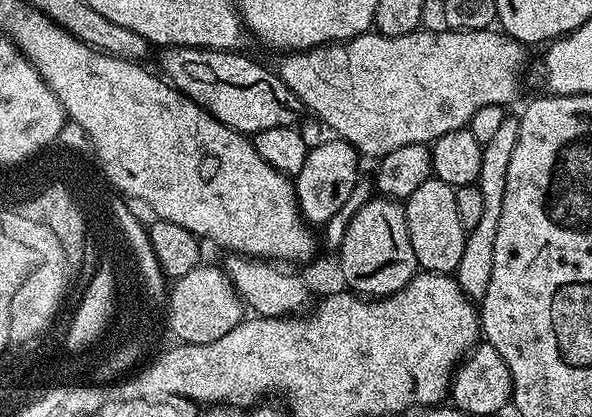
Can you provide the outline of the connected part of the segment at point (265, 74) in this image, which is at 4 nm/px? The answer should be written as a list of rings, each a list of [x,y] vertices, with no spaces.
[[[166,48],[159,53],[160,68],[163,79],[169,81],[172,87],[177,88],[184,96],[188,96],[204,108],[218,122],[230,126],[235,132],[255,134],[262,130],[274,130],[274,126],[291,128],[299,125],[302,105],[296,95],[288,89],[279,75],[268,68],[263,68],[256,60],[243,56],[243,51],[219,52],[213,48]]]

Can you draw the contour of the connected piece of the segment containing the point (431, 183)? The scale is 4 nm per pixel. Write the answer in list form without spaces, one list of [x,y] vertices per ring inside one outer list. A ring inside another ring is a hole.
[[[435,178],[422,182],[414,194],[403,201],[406,226],[410,230],[410,246],[414,246],[414,258],[425,272],[455,273],[462,262],[464,237],[466,235],[458,218],[458,205],[454,203],[456,189]]]

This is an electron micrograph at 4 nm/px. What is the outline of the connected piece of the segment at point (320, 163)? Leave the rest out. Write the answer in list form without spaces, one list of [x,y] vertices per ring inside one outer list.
[[[328,138],[325,144],[309,147],[306,162],[302,162],[302,170],[294,178],[296,203],[300,206],[300,214],[312,226],[327,224],[338,210],[342,210],[342,202],[346,202],[351,190],[356,185],[358,173],[361,171],[361,157],[353,144],[339,138]]]

